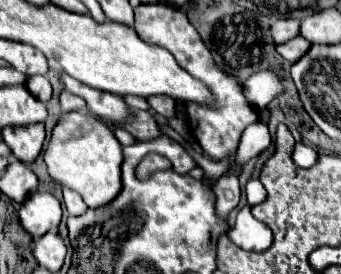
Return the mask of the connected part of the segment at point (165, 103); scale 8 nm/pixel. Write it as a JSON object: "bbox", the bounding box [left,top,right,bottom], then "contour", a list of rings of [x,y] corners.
{"bbox":[146,96,174,118],"contour":[[[148,96],[146,102],[150,104],[152,112],[158,112],[158,114],[162,114],[166,118],[174,116],[174,100],[170,100],[168,96]]]}

